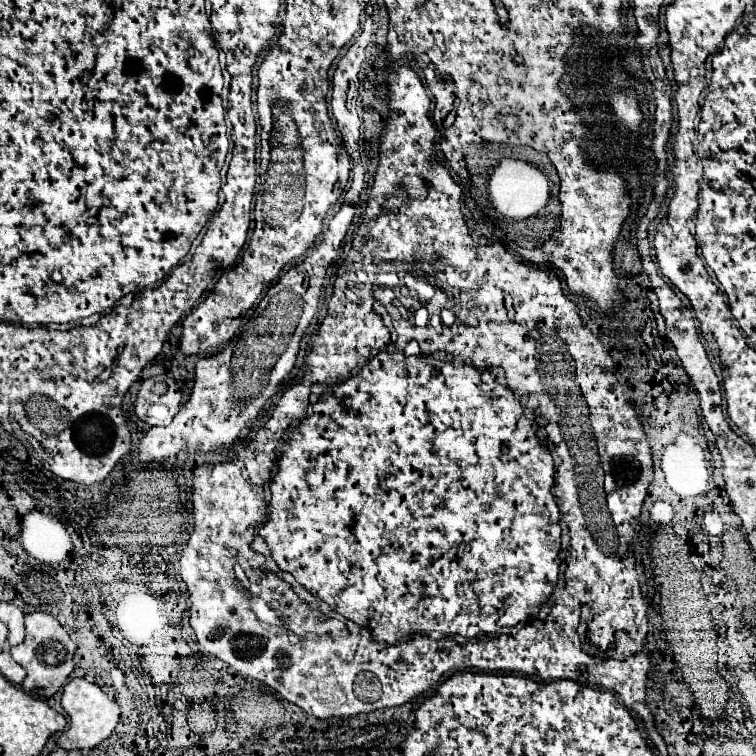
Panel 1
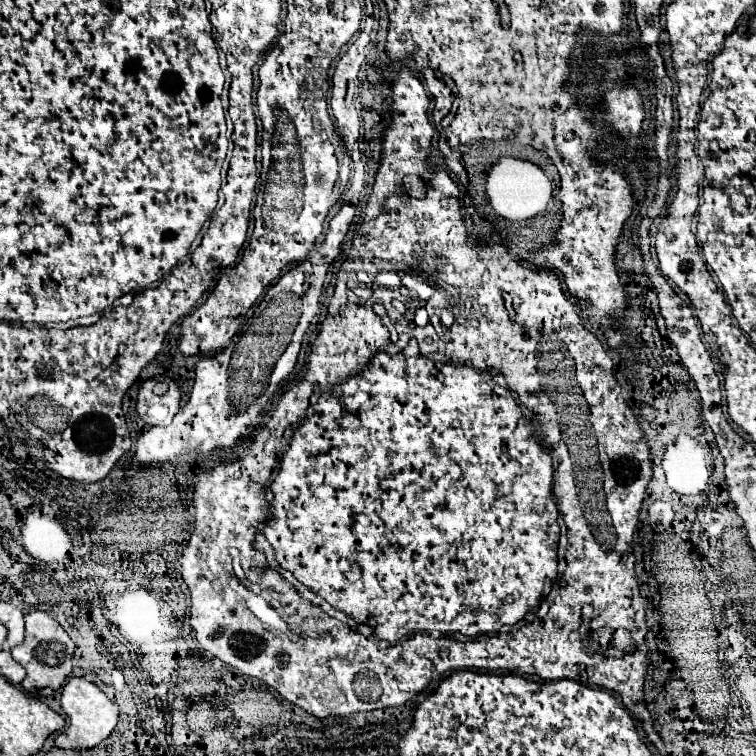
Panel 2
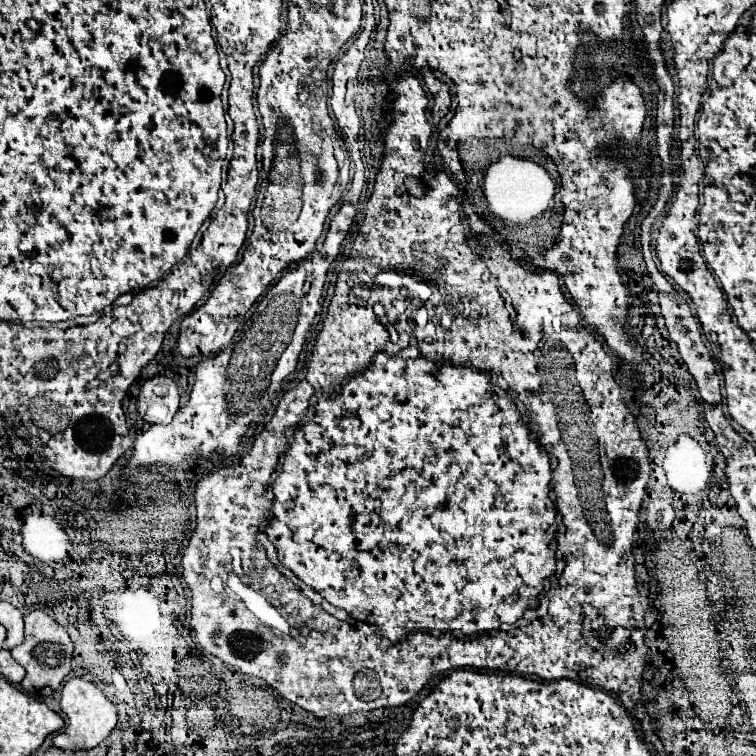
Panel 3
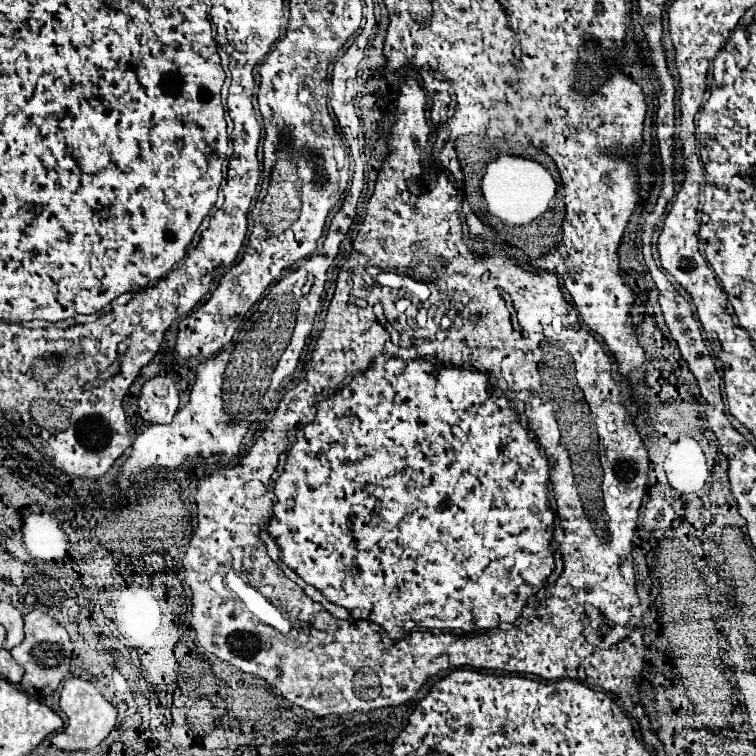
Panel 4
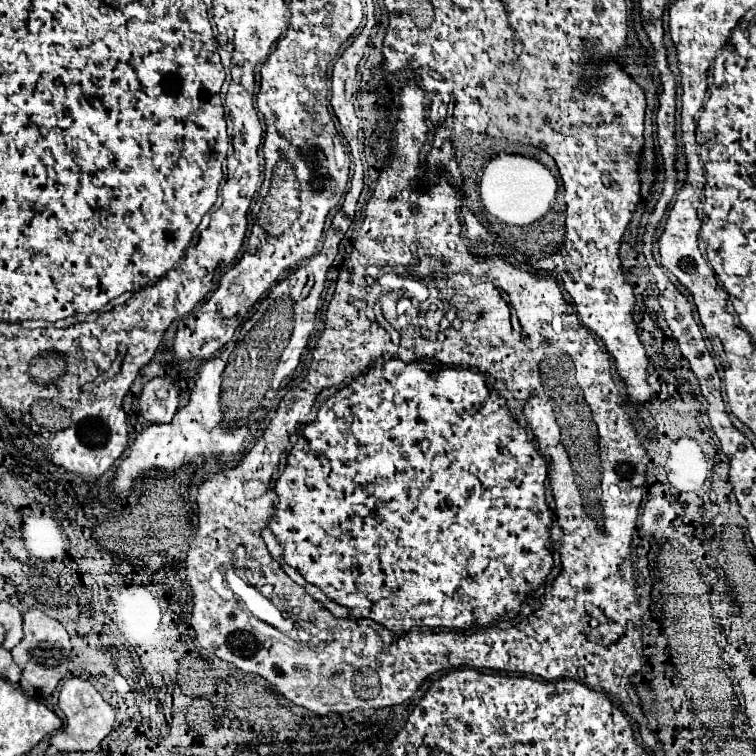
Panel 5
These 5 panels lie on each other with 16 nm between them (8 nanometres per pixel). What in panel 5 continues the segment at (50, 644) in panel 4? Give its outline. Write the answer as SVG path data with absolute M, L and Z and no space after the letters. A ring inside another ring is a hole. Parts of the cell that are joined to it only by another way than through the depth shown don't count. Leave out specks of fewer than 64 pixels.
M40 610L26 612L22 626L24 626L24 638L20 640L18 646L12 648L12 658L22 668L20 688L32 698L44 698L54 692L58 682L68 672L68 656L72 650L68 632L64 630L64 626L58 620L50 618L48 614L44 614Z

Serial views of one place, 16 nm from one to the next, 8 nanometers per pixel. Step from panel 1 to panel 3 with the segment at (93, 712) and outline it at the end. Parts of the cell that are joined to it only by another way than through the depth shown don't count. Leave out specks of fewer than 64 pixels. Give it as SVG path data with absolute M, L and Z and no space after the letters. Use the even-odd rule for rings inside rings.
M70 678L62 686L62 698L60 698L62 712L66 714L68 722L62 732L54 736L54 746L60 750L92 750L98 746L116 726L116 706L104 698L104 694L88 680L82 678Z

